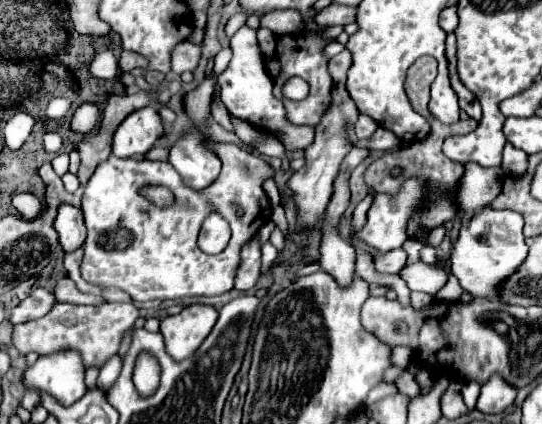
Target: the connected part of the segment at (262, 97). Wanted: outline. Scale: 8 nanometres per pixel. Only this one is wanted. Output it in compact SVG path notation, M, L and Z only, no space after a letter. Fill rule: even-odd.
M243 25L233 37L231 37L231 49L233 49L233 59L229 67L221 73L219 85L221 85L221 99L227 105L227 109L241 117L243 121L251 123L253 127L261 131L271 131L279 135L279 141L287 151L303 151L307 149L313 139L315 139L315 129L309 125L295 125L287 119L287 111L281 105L279 99L273 97L273 81L265 69L265 59L263 51L257 43L255 31Z

